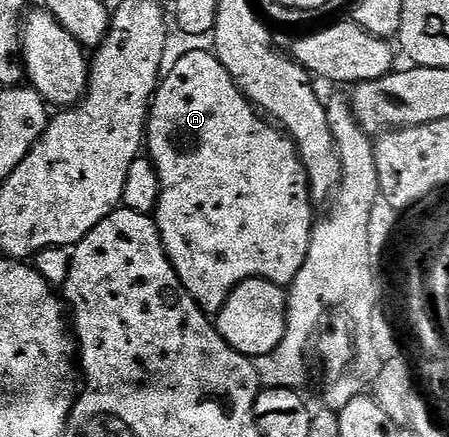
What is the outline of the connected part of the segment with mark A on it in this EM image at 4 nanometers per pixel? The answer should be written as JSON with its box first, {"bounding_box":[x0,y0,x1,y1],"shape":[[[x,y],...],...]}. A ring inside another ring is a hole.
{"bounding_box":[145,50,317,313],"shape":[[[210,50],[187,51],[175,64],[166,68],[160,78],[151,100],[147,116],[147,134],[145,136],[145,151],[151,164],[157,169],[161,177],[161,197],[155,206],[153,218],[159,226],[159,236],[163,242],[165,253],[185,289],[197,301],[202,311],[218,313],[225,305],[229,293],[237,285],[247,279],[268,279],[270,283],[290,285],[301,273],[301,265],[305,265],[305,257],[309,253],[311,231],[317,222],[316,208],[311,201],[311,186],[307,180],[307,170],[295,143],[286,131],[280,129],[274,122],[268,121],[241,93],[239,86],[232,81],[225,65]]]}

